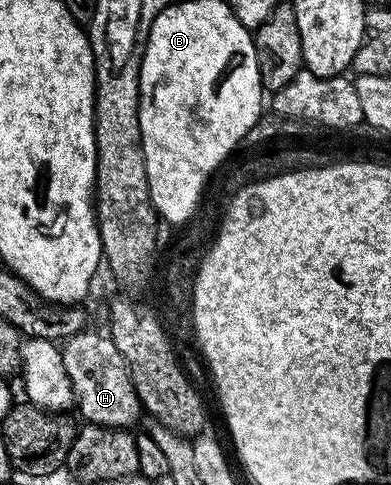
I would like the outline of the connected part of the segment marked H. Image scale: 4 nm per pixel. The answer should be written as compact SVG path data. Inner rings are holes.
M83 331L77 333L75 337L69 338L61 346L62 358L64 359L64 371L68 371L68 379L74 388L74 399L76 409L86 416L85 420L92 425L107 425L109 429L126 429L134 427L138 421L138 416L143 416L142 403L138 399L138 392L134 389L134 383L130 378L130 369L126 365L126 360L116 351L116 343L105 332L90 333Z

